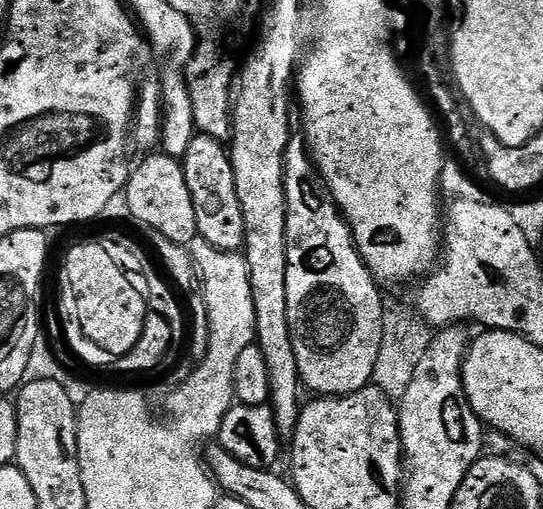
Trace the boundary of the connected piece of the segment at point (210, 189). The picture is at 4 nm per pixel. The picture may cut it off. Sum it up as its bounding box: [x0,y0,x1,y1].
[182,134,245,252]

